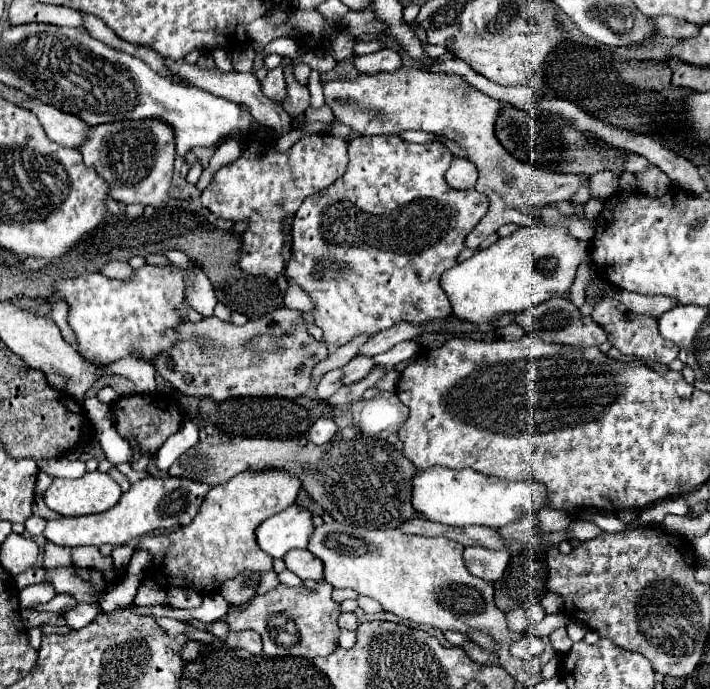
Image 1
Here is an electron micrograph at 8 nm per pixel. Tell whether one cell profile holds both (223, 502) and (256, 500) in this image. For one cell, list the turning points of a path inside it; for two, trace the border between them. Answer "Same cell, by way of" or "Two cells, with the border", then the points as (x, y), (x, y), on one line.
Same cell, by way of (240, 510)

